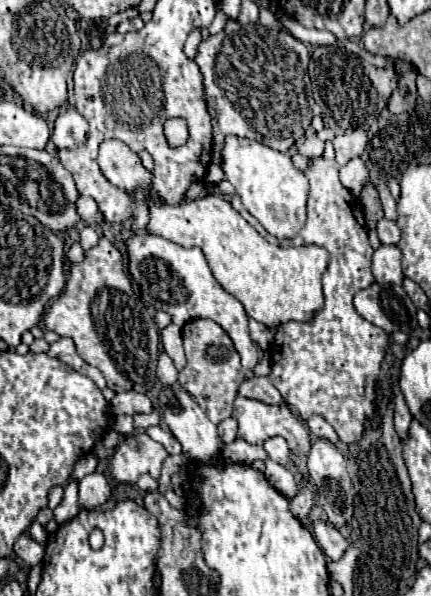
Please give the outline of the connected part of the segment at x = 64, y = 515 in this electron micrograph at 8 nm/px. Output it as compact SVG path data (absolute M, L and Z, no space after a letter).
M70 480L66 488L64 488L62 502L54 510L54 520L60 526L64 522L70 522L78 512L80 512L80 508L78 508L78 482L76 480Z

